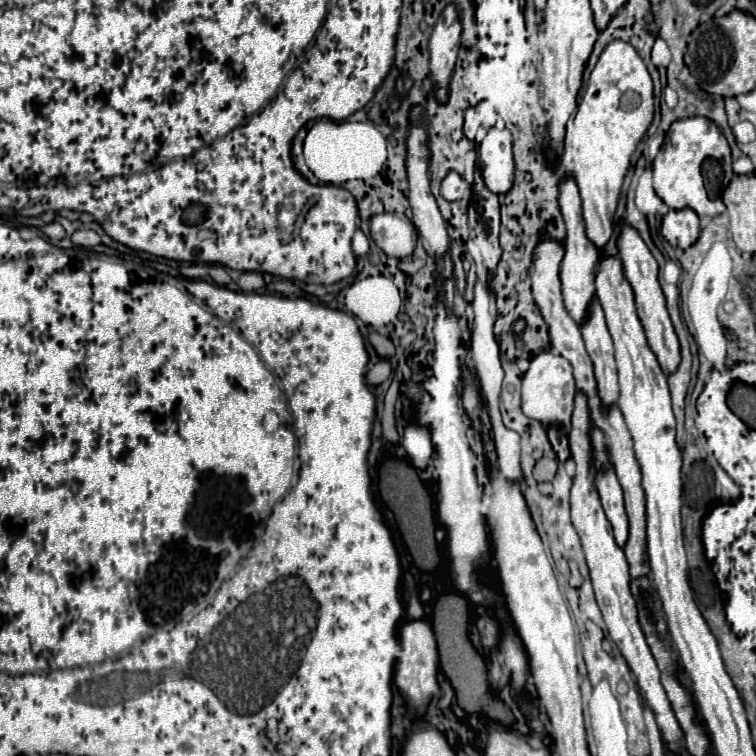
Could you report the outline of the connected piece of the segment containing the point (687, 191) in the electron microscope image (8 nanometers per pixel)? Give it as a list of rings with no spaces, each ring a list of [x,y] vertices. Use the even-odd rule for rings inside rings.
[[[705,116],[675,120],[665,136],[659,154],[653,160],[653,188],[657,196],[669,208],[691,208],[699,216],[717,216],[725,210],[721,192],[731,182],[731,176],[731,148],[717,124]],[[705,164],[711,164],[711,170],[715,174],[715,182],[711,186],[705,184]]]

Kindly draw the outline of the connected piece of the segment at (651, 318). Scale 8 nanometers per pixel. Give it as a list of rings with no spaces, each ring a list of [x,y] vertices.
[[[625,220],[621,222],[621,232],[619,232],[619,238],[617,238],[617,250],[619,250],[619,260],[623,264],[623,274],[625,274],[627,282],[631,284],[631,288],[635,292],[637,314],[639,314],[641,324],[645,328],[649,346],[655,352],[655,356],[657,356],[663,372],[671,374],[671,372],[677,370],[679,360],[681,360],[679,358],[679,340],[677,340],[677,334],[673,330],[671,318],[667,314],[665,296],[663,296],[659,280],[657,280],[657,262],[655,262],[653,254],[649,252],[647,244],[643,242],[643,238],[639,236],[639,232],[631,224],[627,224]]]

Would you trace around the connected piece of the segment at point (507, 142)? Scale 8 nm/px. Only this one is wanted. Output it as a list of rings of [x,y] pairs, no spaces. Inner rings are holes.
[[[489,130],[479,146],[483,178],[491,192],[505,194],[513,186],[515,164],[511,152],[513,140],[507,130]]]

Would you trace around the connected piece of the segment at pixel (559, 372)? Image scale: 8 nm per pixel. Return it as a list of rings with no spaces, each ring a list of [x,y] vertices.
[[[541,350],[529,362],[529,370],[523,374],[523,412],[525,416],[539,420],[545,426],[561,424],[567,426],[571,422],[573,412],[573,398],[575,398],[575,380],[571,364],[551,350]]]

